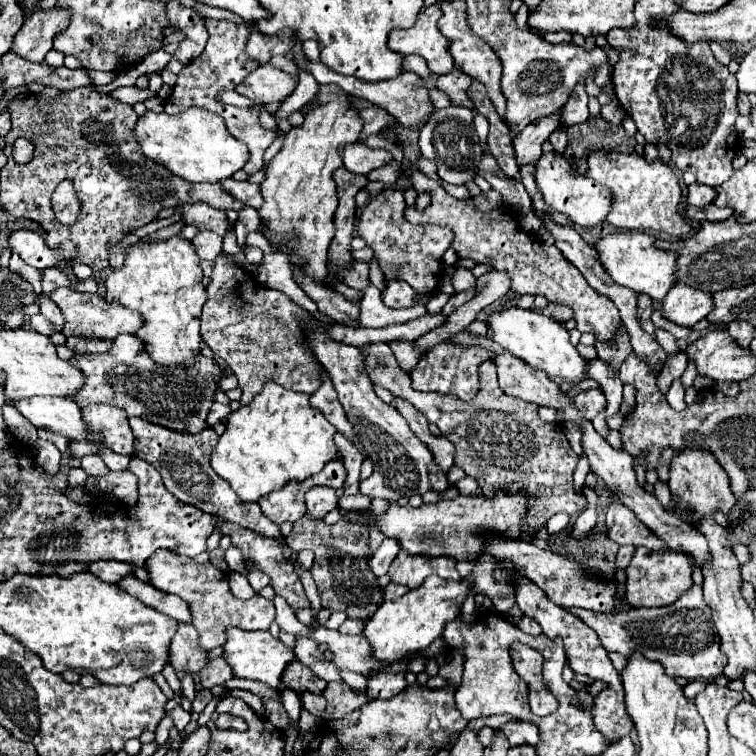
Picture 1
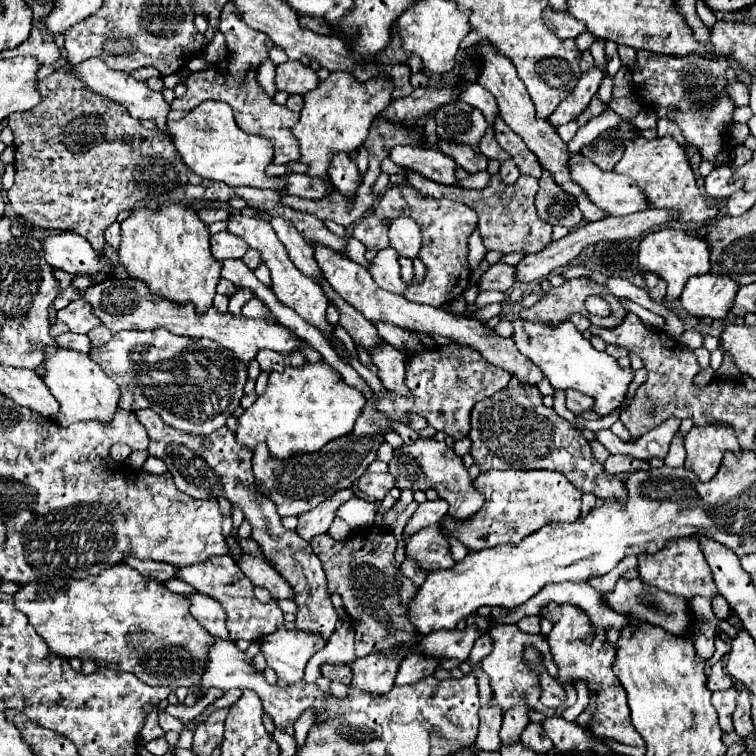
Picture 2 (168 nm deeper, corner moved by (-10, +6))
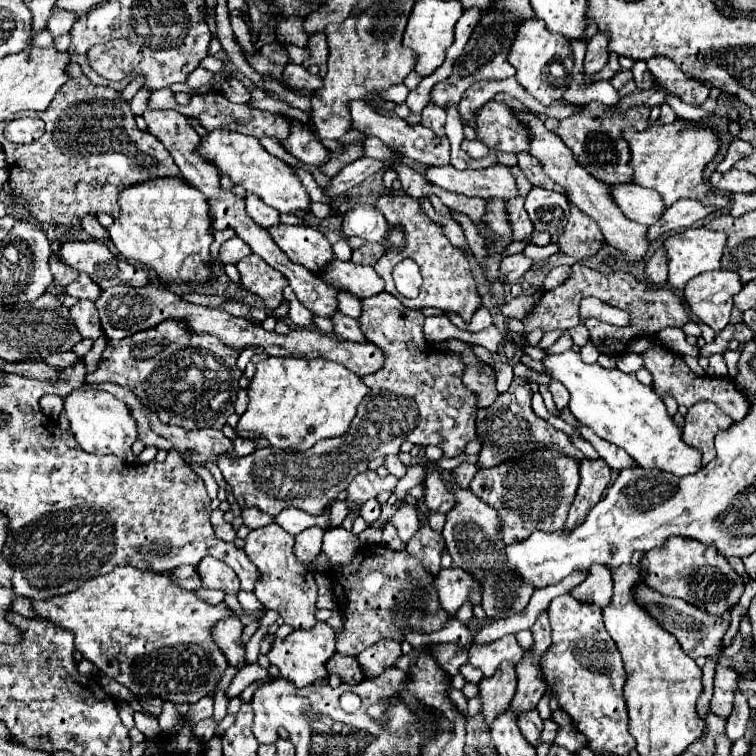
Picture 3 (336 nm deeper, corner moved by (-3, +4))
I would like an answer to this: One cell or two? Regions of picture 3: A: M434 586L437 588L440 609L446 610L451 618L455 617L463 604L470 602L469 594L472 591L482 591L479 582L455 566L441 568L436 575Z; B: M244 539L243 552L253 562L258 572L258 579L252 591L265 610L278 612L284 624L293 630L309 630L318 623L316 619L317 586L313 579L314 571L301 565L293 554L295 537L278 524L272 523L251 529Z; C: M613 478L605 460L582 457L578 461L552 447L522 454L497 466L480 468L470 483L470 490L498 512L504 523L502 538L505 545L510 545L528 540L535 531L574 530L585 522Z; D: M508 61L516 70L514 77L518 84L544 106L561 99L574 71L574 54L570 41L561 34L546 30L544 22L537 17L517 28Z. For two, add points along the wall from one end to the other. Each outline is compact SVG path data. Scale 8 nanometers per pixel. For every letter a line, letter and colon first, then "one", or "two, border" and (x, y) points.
A: one
B: one
C: two, border (578, 461), (578, 485), (568, 509), (563, 528)
D: one

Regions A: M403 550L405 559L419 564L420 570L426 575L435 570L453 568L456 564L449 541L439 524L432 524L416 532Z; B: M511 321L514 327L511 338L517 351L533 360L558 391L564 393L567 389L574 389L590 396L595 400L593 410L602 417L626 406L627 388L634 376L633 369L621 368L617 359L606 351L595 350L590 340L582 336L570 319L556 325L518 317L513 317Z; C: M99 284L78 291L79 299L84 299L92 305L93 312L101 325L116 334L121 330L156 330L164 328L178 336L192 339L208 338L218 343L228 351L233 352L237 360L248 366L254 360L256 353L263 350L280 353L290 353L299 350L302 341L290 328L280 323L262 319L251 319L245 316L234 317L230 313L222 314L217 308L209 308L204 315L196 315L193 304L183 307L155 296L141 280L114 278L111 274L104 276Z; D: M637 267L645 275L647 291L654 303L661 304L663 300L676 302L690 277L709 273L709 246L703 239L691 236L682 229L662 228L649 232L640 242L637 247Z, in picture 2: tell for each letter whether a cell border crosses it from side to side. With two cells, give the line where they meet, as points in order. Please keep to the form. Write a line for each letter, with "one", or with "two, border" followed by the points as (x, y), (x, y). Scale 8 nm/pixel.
A: one
B: one
C: one
D: two, border (644, 274), (652, 272), (665, 283), (664, 299)

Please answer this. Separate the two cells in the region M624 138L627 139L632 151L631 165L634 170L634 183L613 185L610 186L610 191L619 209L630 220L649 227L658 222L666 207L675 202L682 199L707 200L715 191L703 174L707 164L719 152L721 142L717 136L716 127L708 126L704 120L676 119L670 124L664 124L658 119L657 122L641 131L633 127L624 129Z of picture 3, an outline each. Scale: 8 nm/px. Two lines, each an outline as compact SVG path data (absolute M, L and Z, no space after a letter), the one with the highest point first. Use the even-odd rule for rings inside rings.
M658 119L641 131L624 129L624 138L632 151L634 184L656 190L666 207L682 199L707 200L715 191L703 174L719 152L721 142L716 127L708 126L704 120L676 119L664 124Z
M638 184L613 185L610 191L623 214L647 227L658 222L666 210L661 195Z

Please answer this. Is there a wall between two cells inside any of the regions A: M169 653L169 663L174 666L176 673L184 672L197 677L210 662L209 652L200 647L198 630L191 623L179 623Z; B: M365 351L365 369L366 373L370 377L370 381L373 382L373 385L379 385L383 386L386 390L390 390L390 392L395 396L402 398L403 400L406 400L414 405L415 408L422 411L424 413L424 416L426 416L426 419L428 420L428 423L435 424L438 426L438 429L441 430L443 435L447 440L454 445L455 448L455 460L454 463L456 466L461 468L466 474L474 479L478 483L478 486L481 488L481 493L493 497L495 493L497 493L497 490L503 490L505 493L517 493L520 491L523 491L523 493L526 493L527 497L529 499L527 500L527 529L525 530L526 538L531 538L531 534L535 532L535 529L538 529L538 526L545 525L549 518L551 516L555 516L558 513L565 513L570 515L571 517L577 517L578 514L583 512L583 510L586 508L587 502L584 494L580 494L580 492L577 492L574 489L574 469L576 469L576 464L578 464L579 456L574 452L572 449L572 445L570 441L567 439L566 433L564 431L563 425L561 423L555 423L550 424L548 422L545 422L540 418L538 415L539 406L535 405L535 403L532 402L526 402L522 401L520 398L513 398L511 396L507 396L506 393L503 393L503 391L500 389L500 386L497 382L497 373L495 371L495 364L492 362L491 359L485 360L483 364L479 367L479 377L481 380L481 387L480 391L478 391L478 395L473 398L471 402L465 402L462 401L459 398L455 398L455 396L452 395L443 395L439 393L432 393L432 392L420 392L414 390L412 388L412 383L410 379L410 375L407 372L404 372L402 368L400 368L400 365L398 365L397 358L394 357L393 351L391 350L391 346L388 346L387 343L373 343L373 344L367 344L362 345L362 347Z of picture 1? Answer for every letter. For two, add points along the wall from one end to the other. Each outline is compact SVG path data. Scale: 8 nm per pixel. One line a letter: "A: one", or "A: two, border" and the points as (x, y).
A: one
B: one

